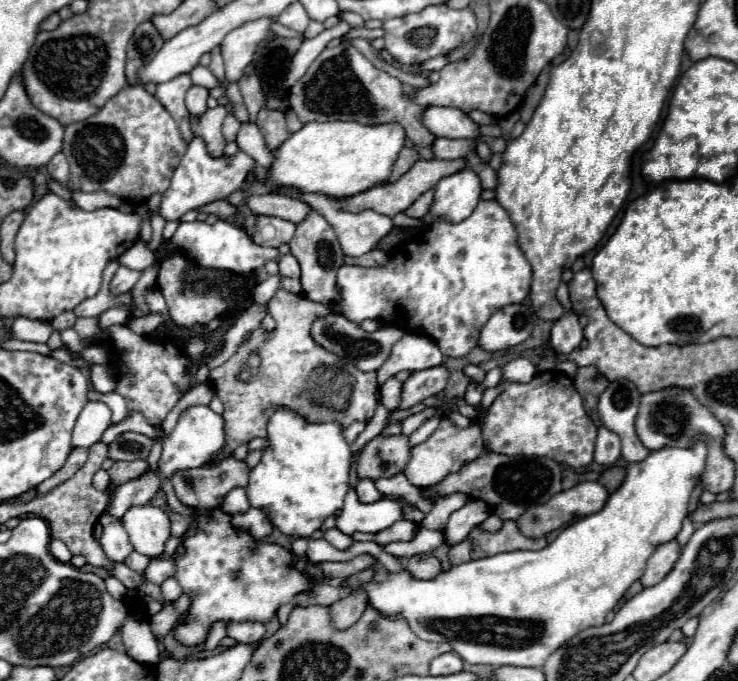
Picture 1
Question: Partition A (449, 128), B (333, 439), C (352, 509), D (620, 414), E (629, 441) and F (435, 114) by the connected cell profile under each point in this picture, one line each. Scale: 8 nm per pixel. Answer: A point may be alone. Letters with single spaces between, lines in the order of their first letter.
A F
B
C
D E

